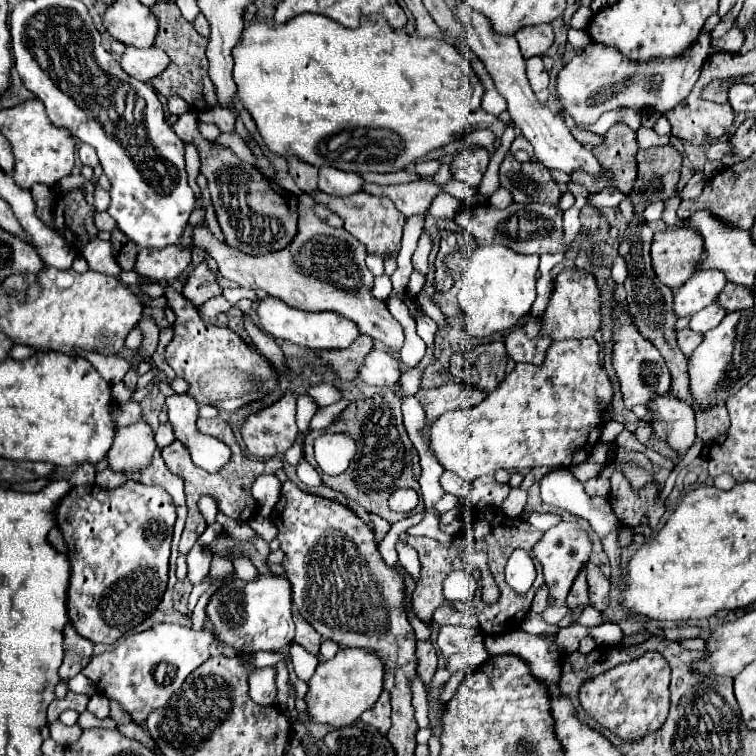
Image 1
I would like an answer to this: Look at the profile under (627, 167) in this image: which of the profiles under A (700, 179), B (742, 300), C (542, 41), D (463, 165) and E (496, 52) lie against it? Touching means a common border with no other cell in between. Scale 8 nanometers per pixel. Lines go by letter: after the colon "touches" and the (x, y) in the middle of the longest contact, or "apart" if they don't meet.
A: apart
B: apart
C: apart
D: apart
E: touches (587, 171)

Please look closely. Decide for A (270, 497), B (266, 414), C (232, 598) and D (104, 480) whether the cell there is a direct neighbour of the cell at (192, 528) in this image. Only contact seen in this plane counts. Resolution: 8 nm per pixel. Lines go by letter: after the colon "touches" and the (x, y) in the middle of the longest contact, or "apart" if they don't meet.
A: touches (251, 493)
B: touches (262, 457)
C: apart
D: apart

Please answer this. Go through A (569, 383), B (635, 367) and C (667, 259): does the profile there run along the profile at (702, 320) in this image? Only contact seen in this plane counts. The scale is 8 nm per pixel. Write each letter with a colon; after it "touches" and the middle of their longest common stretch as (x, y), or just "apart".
A: apart
B: apart
C: apart

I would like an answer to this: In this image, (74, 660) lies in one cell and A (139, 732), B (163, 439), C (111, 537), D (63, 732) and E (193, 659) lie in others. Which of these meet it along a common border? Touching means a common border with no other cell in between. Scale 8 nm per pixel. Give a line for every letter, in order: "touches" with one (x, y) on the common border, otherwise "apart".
A: apart
B: apart
C: touches (79, 634)
D: apart
E: touches (87, 665)

